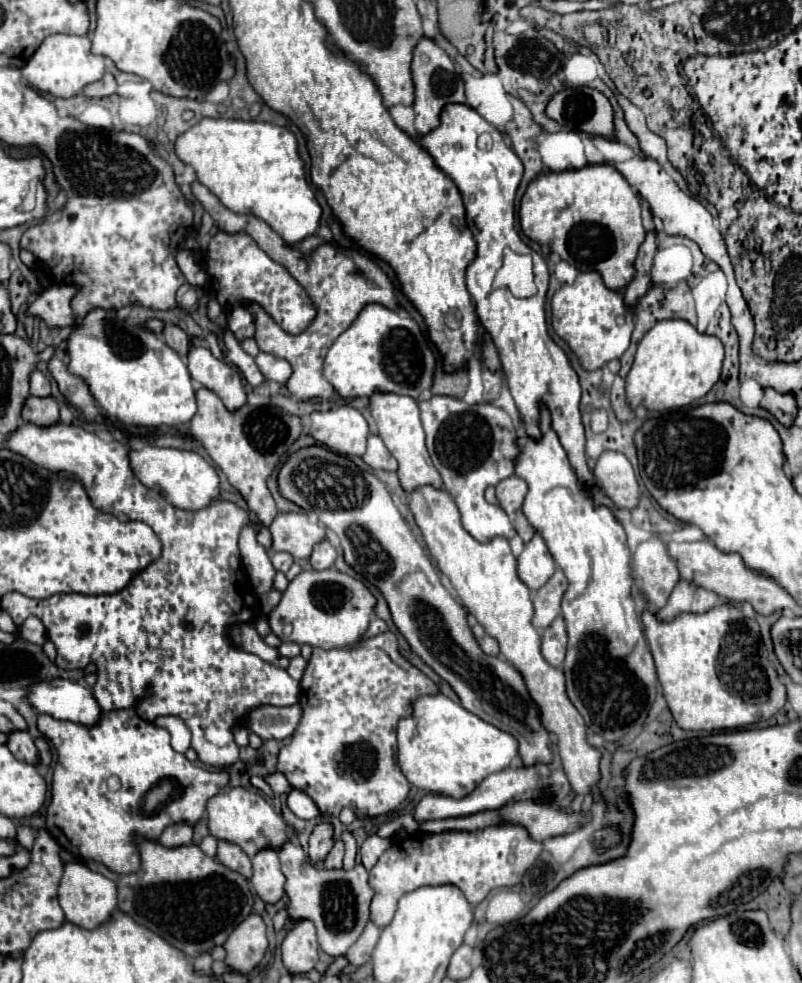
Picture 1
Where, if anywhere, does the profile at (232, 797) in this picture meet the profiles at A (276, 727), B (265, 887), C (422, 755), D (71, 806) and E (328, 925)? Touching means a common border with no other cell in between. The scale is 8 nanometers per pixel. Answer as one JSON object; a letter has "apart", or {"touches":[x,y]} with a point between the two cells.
{"A":"apart","B":{"touches":[264,851]},"C":"apart","D":{"touches":[211,798]},"E":{"touches":[284,846]}}

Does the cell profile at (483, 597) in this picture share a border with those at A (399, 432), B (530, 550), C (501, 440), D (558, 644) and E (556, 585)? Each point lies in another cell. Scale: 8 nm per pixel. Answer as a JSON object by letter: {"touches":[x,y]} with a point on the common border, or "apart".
{"A":{"touches":[425,484]},"B":{"touches":[520,578]},"C":{"touches":[463,525]},"D":{"touches":[543,655]},"E":{"touches":[533,613]}}

